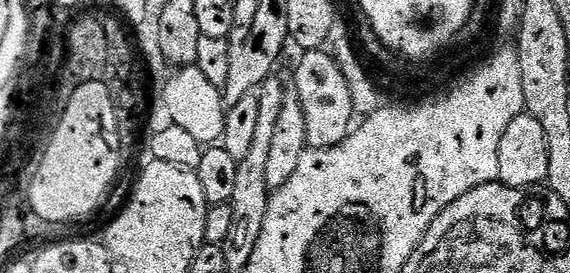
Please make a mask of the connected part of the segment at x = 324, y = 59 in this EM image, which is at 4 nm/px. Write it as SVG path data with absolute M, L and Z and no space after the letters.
M323 48L310 49L299 54L300 62L296 65L296 85L294 92L302 103L302 115L306 115L306 139L309 149L329 149L335 145L341 145L348 138L350 130L353 128L354 110L350 99L350 87L346 83L346 75L338 67L338 63L332 54Z

